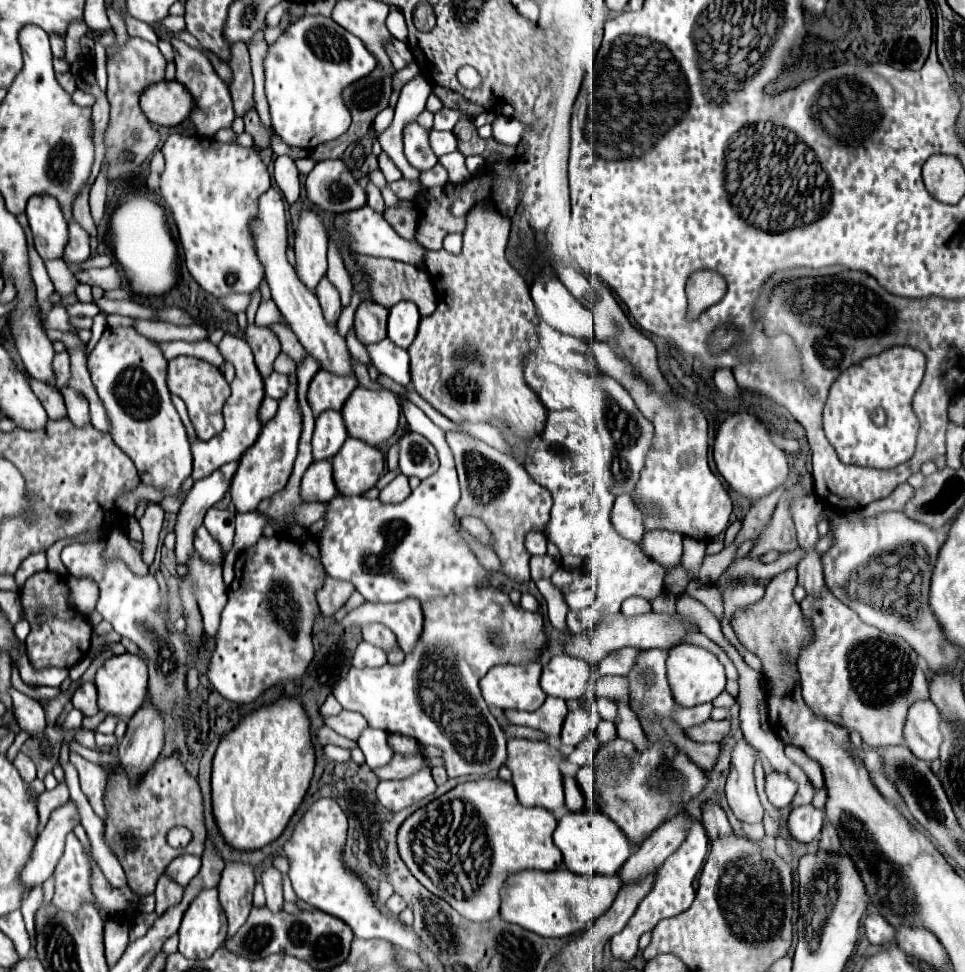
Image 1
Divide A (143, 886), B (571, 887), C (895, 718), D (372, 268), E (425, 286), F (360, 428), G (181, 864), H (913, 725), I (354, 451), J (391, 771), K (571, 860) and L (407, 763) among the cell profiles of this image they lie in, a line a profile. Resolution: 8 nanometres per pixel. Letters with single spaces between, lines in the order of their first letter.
A
B
C
D E
F
G
H
I
J L
K

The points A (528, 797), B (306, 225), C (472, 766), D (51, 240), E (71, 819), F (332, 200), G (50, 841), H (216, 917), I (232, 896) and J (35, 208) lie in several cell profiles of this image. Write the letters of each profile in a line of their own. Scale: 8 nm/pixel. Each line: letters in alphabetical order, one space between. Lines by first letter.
A
B
C
D J
E G
F
H
I

